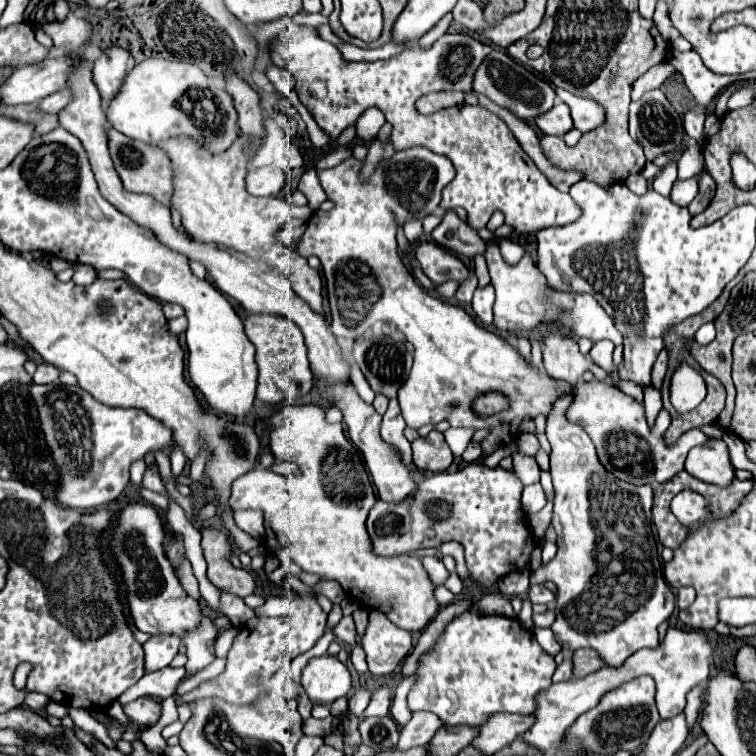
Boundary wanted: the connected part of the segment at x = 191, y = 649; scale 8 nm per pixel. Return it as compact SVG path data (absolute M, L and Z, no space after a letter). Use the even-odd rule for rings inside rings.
M207 615L201 617L201 623L193 631L181 637L183 645L187 647L187 665L185 665L187 675L197 673L199 669L207 667L213 661L215 637L217 637L217 629Z

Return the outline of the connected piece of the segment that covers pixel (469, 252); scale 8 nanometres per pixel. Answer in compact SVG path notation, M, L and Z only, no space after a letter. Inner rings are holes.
M453 211L445 213L441 223L431 231L431 237L441 247L469 258L475 257L477 253L483 255L485 247L489 245L479 237L479 233L473 227L461 221Z

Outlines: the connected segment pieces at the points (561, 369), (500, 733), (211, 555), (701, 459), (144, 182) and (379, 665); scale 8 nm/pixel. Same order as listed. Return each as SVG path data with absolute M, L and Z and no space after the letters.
M551 331L543 337L543 365L555 379L577 383L589 369L589 361L581 355L577 341Z
M491 715L481 727L477 739L473 739L471 747L481 751L483 755L493 755L507 747L511 741L515 741L521 733L525 733L533 725L533 717L523 715Z
M201 529L203 535L203 553L207 559L207 579L223 589L229 591L233 595L239 597L247 597L255 591L255 581L251 577L251 573L243 571L243 569L235 569L229 563L229 555L231 555L231 541L223 531L217 529Z
M711 439L707 445L691 449L685 461L685 469L697 479L721 487L727 487L735 475L727 445L721 439Z
M109 127L107 137L109 137L109 153L113 159L115 171L123 181L123 187L131 193L153 195L157 201L161 201L163 205L169 207L169 199L173 195L173 181L171 181L173 171L171 171L169 157L161 149L157 149L149 143L141 143L137 139L129 139L127 135L121 135L119 131L115 131L113 127Z
M369 613L369 623L363 635L363 649L367 653L369 671L373 675L393 673L411 647L409 631L393 625L383 613Z

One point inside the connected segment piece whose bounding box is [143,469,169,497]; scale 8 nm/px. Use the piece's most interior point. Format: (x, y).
(152, 481)

